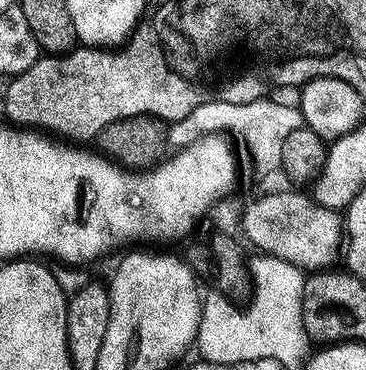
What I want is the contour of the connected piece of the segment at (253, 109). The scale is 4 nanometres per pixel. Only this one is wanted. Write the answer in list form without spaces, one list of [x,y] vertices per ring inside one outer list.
[[[273,97],[256,99],[250,103],[204,103],[195,108],[187,117],[176,124],[175,131],[192,141],[202,135],[223,133],[229,129],[249,146],[253,163],[261,171],[276,172],[281,166],[283,141],[303,125],[300,106],[289,103],[276,103]]]

